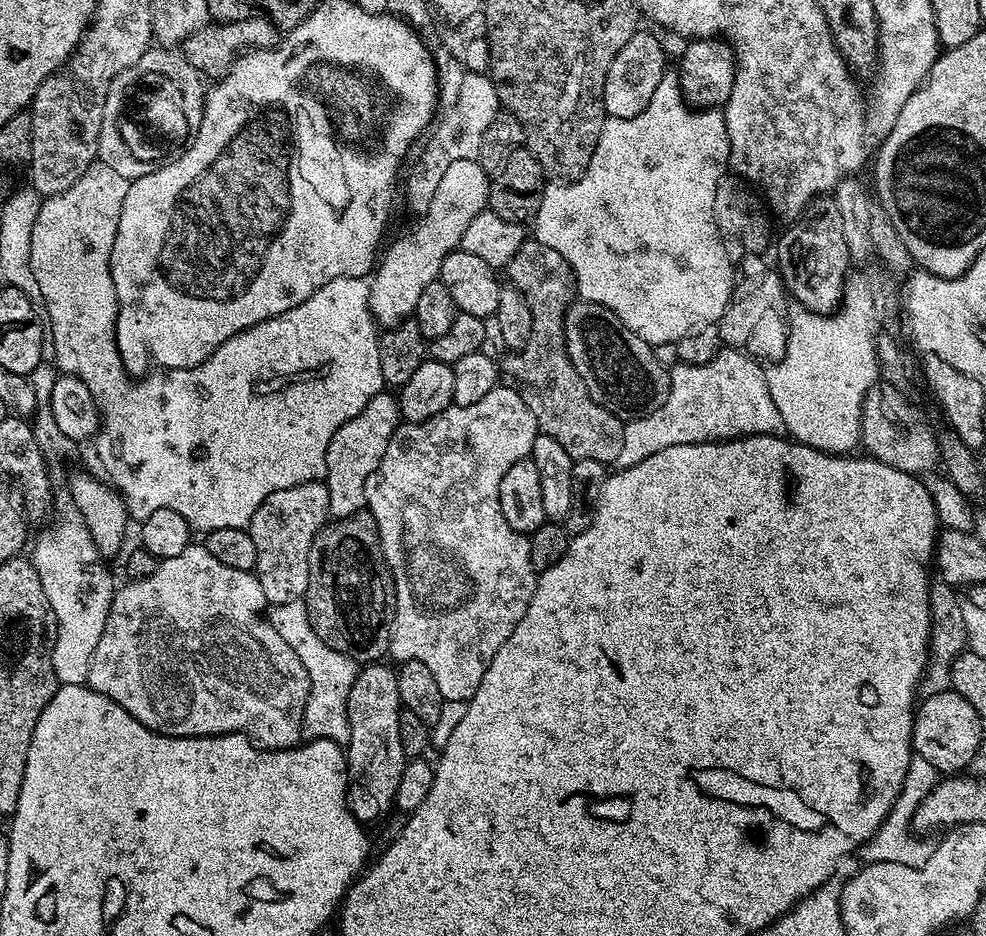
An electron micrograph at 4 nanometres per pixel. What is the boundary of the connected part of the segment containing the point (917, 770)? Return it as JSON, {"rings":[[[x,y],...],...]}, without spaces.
{"rings":[[[913,755],[906,778],[902,782],[902,790],[894,802],[894,806],[888,811],[888,817],[882,822],[882,826],[873,834],[866,843],[858,849],[858,856],[864,864],[877,864],[878,862],[898,862],[902,866],[914,866],[922,868],[927,865],[928,860],[932,857],[933,845],[927,844],[927,839],[921,838],[914,831],[912,819],[918,810],[920,804],[936,789],[938,783],[938,773],[926,758]]]}

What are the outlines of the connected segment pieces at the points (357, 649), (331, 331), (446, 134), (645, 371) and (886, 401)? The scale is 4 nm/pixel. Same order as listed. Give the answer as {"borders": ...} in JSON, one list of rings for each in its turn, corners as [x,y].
{"borders":[[[[361,510],[349,516],[329,519],[316,533],[310,550],[308,588],[302,599],[308,607],[308,617],[314,634],[318,634],[318,638],[322,638],[326,646],[357,662],[376,662],[389,655],[392,617],[396,615],[396,591],[392,585],[392,571],[386,566],[380,549],[378,526],[371,512]]],[[[95,162],[68,190],[60,192],[57,196],[47,197],[38,212],[30,240],[30,267],[44,299],[42,308],[46,313],[46,328],[50,333],[50,352],[56,355],[56,364],[61,368],[59,371],[78,377],[92,395],[92,401],[96,403],[98,431],[90,440],[92,460],[100,467],[99,475],[119,492],[125,502],[125,510],[133,521],[144,520],[150,514],[154,514],[154,510],[169,508],[178,510],[178,514],[182,514],[182,518],[186,518],[189,526],[200,534],[227,528],[248,528],[254,518],[254,510],[258,510],[258,506],[262,506],[262,502],[266,502],[270,494],[286,490],[290,486],[323,481],[326,474],[326,450],[330,446],[330,438],[334,438],[334,430],[350,422],[350,418],[354,418],[370,402],[370,398],[385,391],[382,366],[378,362],[380,345],[378,325],[371,314],[369,281],[363,276],[334,278],[326,282],[326,286],[322,286],[313,296],[306,298],[306,302],[286,310],[286,314],[278,314],[266,322],[234,334],[226,342],[222,342],[222,346],[218,346],[218,350],[214,350],[214,354],[210,354],[210,358],[206,358],[198,366],[152,370],[139,378],[132,379],[124,371],[124,363],[116,345],[116,319],[120,313],[120,303],[114,290],[114,278],[110,274],[110,254],[114,250],[114,234],[118,234],[122,202],[126,202],[129,183],[126,178],[122,178],[122,174],[110,170],[110,166]]],[[[465,71],[462,78],[462,90],[458,90],[458,98],[451,101],[448,113],[444,117],[439,117],[435,125],[436,130],[427,137],[428,145],[424,148],[424,154],[416,164],[416,169],[408,178],[408,189],[404,196],[408,199],[408,208],[412,212],[417,212],[417,217],[424,217],[430,208],[434,194],[437,191],[438,182],[441,181],[446,168],[452,162],[463,159],[475,160],[478,150],[482,146],[482,134],[486,134],[490,122],[494,122],[496,117],[501,115],[502,109],[500,99],[496,93],[496,87],[491,75],[482,72]]],[[[573,302],[564,320],[565,346],[570,362],[581,375],[595,403],[617,419],[627,422],[654,414],[670,394],[672,377],[656,357],[657,349],[630,330],[609,308],[600,304]]],[[[878,382],[866,394],[860,407],[860,443],[863,451],[873,460],[880,460],[903,472],[931,473],[940,459],[937,433],[924,425],[919,410],[900,391],[897,385]]]]}

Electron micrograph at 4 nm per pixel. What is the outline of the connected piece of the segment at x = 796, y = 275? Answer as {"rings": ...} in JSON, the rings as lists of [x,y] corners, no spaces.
{"rings":[[[817,198],[804,210],[799,220],[789,223],[788,228],[780,236],[780,245],[775,245],[775,267],[778,269],[780,279],[791,299],[797,305],[808,308],[810,311],[831,313],[844,299],[844,287],[850,279],[848,267],[853,267],[853,261],[848,252],[845,235],[842,230],[842,217],[838,206],[832,198]]]}

